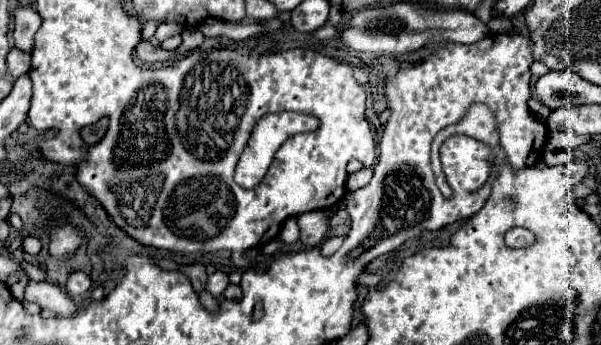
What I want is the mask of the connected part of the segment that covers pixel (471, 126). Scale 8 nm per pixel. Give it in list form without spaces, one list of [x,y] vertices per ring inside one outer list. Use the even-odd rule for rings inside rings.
[[[473,105],[469,109],[469,115],[465,115],[465,119],[461,123],[445,127],[443,131],[437,133],[437,137],[433,141],[433,147],[431,147],[431,165],[433,165],[439,189],[447,189],[445,173],[443,173],[441,161],[439,161],[439,147],[443,145],[445,139],[449,139],[449,137],[456,134],[470,136],[473,139],[477,139],[477,141],[481,141],[481,143],[485,143],[485,145],[489,145],[491,151],[493,151],[493,157],[495,157],[495,165],[499,167],[499,151],[503,151],[503,149],[497,143],[499,135],[497,135],[497,129],[495,129],[493,113],[485,105]]]

